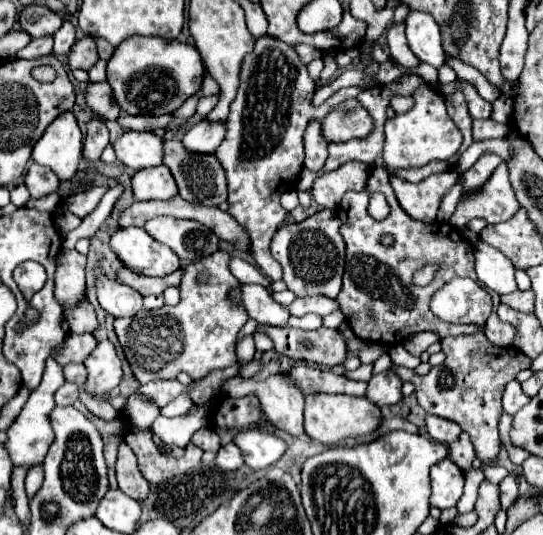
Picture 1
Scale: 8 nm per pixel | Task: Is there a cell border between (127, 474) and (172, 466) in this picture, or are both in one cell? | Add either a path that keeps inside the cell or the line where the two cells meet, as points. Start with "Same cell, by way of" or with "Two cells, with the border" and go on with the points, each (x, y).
Two cells, with the border (125, 441), (134, 451), (134, 454), (136, 454), (142, 476), (151, 485)

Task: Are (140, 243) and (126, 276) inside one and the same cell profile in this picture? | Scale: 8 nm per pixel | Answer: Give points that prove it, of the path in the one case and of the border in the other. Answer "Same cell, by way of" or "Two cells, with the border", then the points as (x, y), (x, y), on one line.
Two cells, with the border (124, 267), (130, 268), (130, 270), (138, 274), (145, 274), (151, 277), (164, 277), (168, 274), (173, 274), (181, 268)

